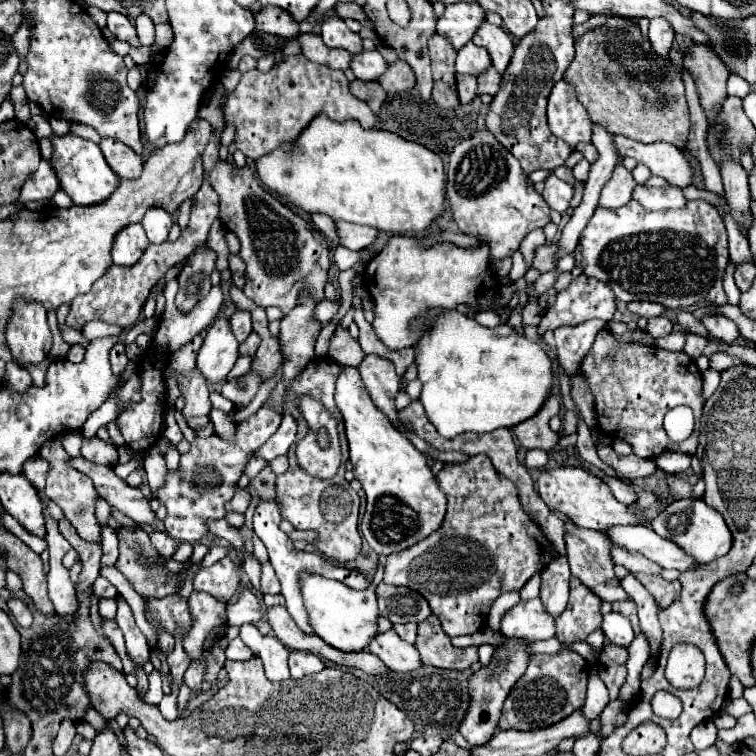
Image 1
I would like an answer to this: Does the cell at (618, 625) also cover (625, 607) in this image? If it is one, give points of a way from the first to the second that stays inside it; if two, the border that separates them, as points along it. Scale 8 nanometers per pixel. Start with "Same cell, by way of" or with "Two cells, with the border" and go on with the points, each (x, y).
Two cells, with the border (613, 611), (619, 612), (630, 620), (635, 636)

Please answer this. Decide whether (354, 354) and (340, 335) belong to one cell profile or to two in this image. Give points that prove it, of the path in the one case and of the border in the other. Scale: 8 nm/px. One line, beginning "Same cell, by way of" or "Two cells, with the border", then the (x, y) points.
Same cell, by way of (350, 344)

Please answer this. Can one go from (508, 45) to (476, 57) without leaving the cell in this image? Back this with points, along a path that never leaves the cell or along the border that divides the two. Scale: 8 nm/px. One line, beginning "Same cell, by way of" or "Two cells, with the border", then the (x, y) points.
Two cells, with the border (473, 41), (478, 46), (481, 46), (482, 48), (485, 48), (488, 51), (488, 54), (492, 59), (492, 67)

